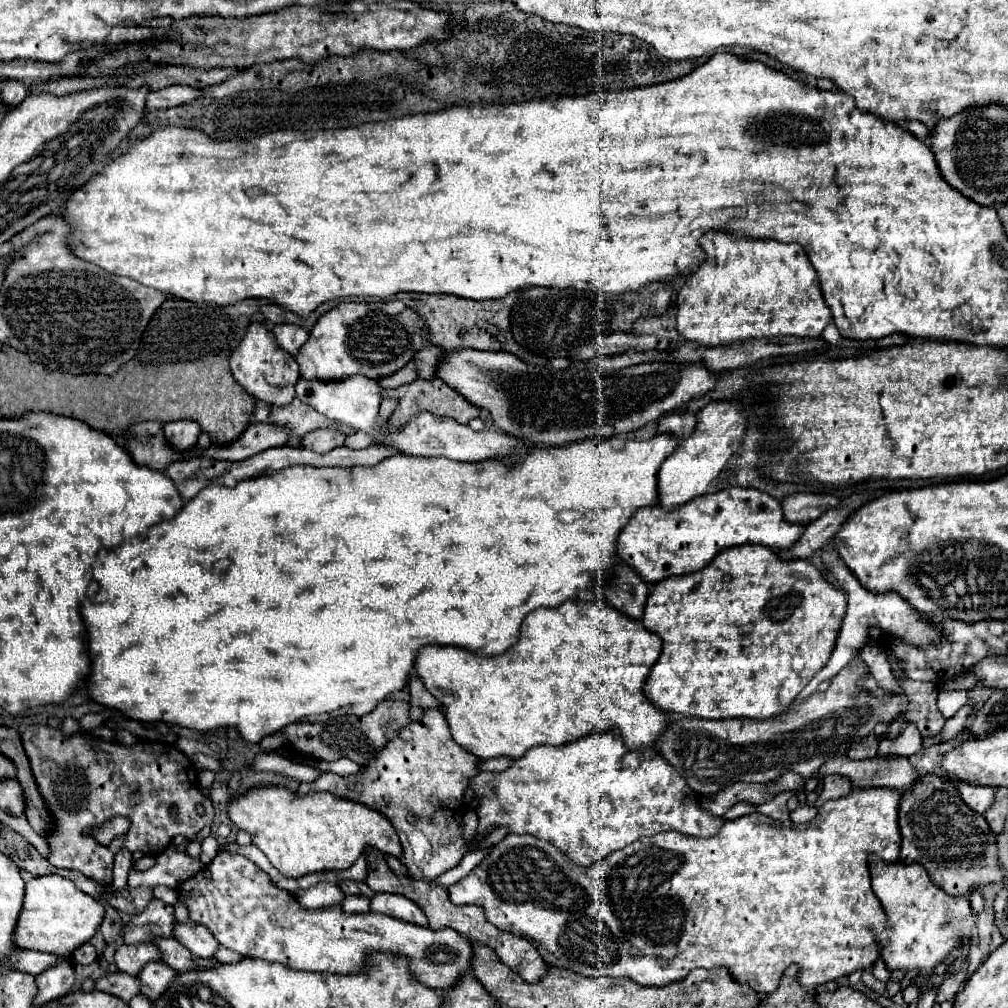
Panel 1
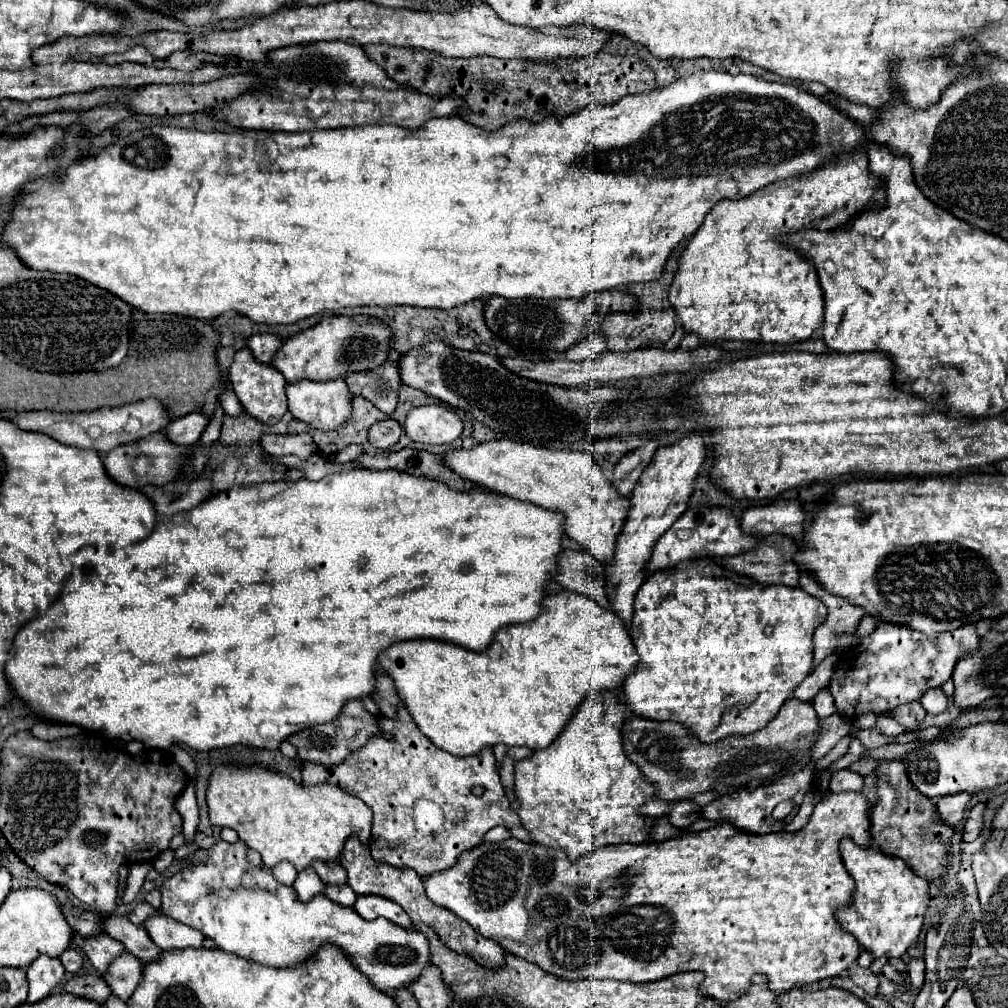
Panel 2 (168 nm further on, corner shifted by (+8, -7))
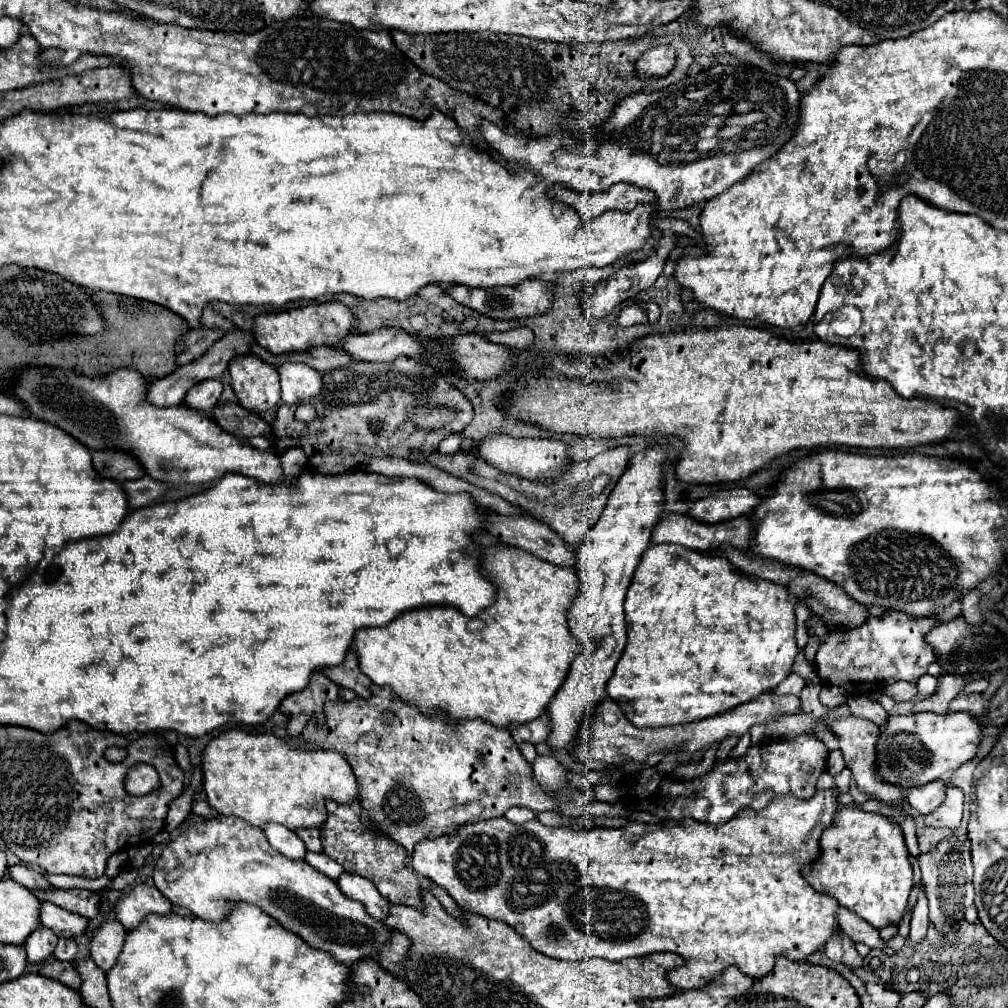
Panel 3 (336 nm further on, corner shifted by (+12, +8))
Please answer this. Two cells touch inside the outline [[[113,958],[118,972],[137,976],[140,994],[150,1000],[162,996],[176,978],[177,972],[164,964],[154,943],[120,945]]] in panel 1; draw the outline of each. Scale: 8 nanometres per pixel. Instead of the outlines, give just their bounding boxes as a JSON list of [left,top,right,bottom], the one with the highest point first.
[[114,943,161,976],[138,960,177,1000]]

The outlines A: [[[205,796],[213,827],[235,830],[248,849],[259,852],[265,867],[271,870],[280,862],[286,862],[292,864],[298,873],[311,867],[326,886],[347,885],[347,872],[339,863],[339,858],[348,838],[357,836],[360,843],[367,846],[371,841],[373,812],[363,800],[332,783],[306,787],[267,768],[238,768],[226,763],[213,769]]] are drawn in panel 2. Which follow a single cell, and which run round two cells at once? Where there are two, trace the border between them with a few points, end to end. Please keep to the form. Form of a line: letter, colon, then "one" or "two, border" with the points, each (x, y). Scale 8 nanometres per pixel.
A: two, border (338, 863), (316, 859), (311, 866)

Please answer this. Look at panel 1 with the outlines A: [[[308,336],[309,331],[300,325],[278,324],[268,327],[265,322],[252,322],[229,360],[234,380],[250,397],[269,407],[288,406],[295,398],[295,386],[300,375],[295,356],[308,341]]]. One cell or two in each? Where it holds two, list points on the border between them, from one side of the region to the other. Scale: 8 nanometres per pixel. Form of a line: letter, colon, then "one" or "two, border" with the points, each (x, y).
A: two, border (270, 327), (274, 342), (285, 352), (289, 352), (294, 356)

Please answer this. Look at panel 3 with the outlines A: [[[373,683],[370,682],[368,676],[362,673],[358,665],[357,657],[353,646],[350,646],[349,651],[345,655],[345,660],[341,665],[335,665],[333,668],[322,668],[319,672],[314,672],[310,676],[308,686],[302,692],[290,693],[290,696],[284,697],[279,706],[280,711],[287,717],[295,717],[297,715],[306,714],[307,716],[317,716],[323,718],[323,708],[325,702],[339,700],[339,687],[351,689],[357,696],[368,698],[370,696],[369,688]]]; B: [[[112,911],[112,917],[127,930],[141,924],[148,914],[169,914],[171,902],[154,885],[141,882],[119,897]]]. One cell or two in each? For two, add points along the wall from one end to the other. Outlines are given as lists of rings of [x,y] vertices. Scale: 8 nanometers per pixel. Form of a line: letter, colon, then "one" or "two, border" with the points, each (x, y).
A: two, border (320, 671), (330, 678), (339, 686)
B: one

